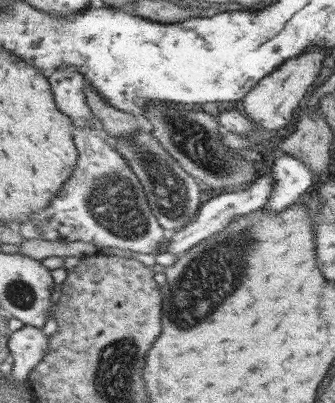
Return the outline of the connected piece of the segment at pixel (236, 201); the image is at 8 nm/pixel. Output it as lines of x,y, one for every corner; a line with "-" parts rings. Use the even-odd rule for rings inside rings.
269,172
263,177
260,177
251,187
239,192
222,194
218,193
217,196
210,201
206,202
201,208
199,215
195,218
185,229
179,232
172,233
172,239
167,250
179,256
186,253
188,250
195,248
197,244
201,244
203,240
213,239
221,232
224,232
236,218
241,218
254,214
255,212
266,209
270,197
273,195
275,189
275,174

